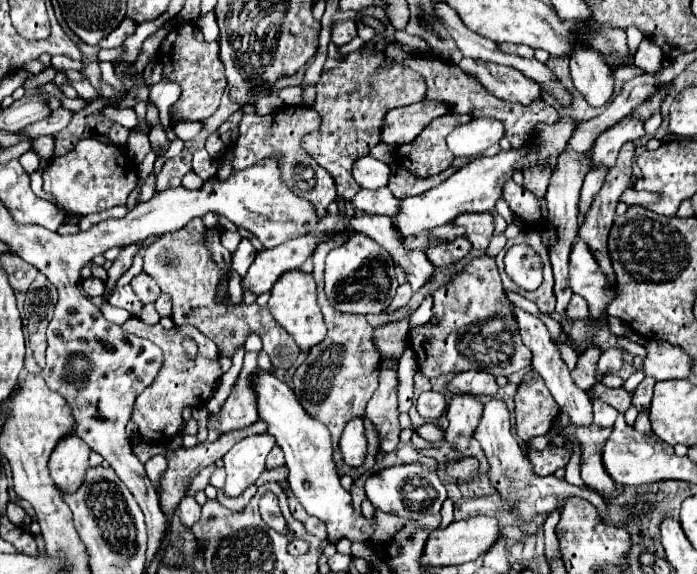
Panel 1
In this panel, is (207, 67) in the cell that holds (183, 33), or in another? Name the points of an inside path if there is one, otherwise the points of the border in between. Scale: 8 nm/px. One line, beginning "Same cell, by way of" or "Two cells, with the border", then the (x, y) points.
Same cell, by way of (201, 49)

